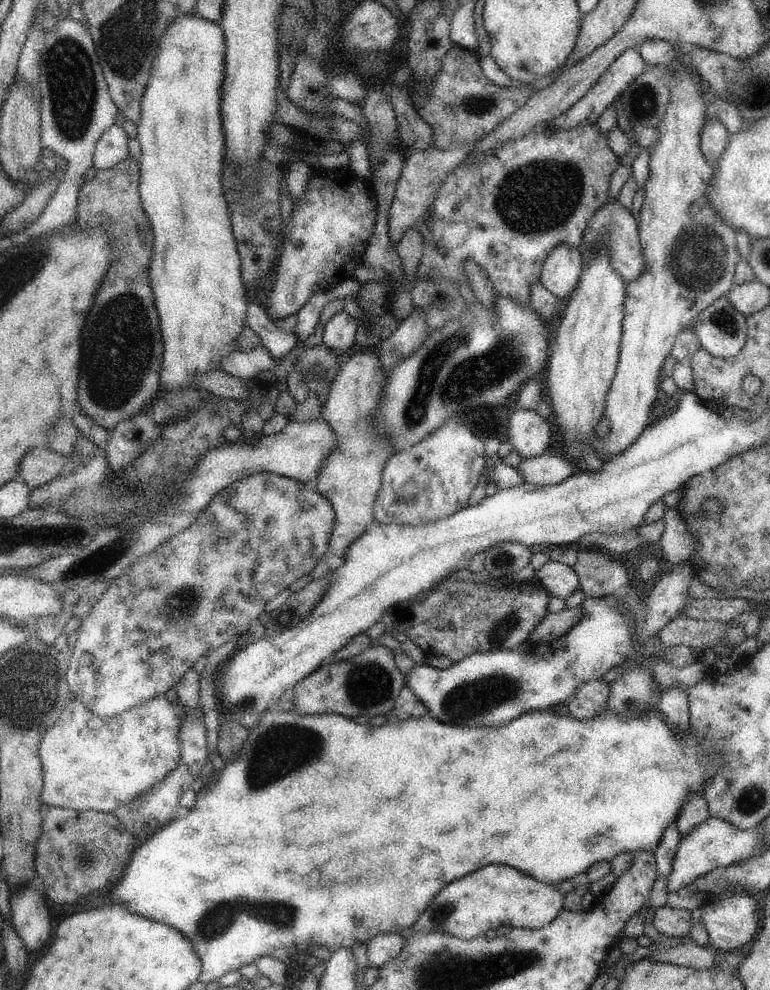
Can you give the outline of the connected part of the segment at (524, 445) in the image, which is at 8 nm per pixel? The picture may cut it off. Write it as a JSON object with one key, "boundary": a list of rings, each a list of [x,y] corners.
{"boundary":[[[518,410],[510,418],[509,442],[522,460],[536,458],[551,451],[553,436],[550,420],[534,410]]]}

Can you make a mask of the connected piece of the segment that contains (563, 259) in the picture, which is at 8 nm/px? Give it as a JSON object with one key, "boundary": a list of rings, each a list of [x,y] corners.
{"boundary":[[[560,244],[542,264],[539,282],[558,299],[571,297],[581,272],[581,253],[577,248]]]}

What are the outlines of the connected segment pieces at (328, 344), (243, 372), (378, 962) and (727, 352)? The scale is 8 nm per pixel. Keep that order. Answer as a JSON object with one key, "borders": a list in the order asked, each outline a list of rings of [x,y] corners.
{"borders":[[[[338,312],[325,325],[322,345],[338,356],[338,366],[344,366],[350,360],[348,352],[356,344],[357,322],[350,314]]],[[[262,344],[251,352],[230,352],[220,360],[220,370],[241,380],[257,380],[262,371],[274,373],[279,361],[272,358],[272,354]]],[[[378,934],[366,944],[370,967],[382,968],[386,962],[392,962],[406,945],[406,935]]],[[[725,296],[702,310],[692,327],[703,349],[714,357],[729,358],[746,344],[746,320],[748,317],[738,312]]]]}

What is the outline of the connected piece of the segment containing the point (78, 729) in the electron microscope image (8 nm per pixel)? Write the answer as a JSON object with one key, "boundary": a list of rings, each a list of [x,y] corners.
{"boundary":[[[160,694],[118,716],[102,717],[90,712],[80,698],[74,698],[44,734],[39,746],[43,767],[42,809],[94,808],[112,812],[124,800],[132,800],[134,794],[164,780],[180,762],[178,734],[188,710],[179,699],[172,702],[166,694]]]}

